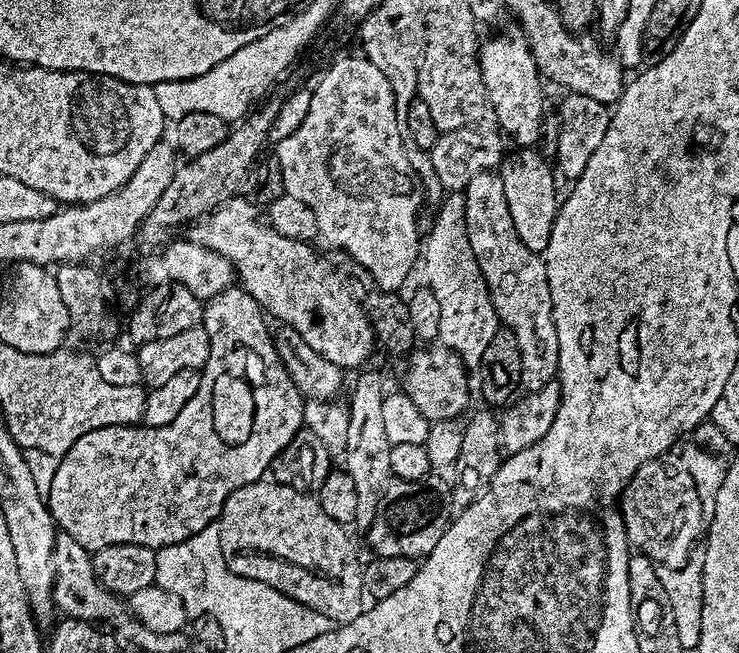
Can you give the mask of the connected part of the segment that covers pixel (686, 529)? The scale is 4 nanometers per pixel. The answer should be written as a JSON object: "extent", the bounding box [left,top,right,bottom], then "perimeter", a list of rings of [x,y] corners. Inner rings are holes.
{"extent":[619,460,706,570],"perimeter":[[[651,460],[633,474],[619,502],[629,545],[664,570],[679,568],[693,555],[696,539],[706,528],[706,504],[694,486],[694,478],[679,463]],[[705,504],[705,508],[704,508]]]}

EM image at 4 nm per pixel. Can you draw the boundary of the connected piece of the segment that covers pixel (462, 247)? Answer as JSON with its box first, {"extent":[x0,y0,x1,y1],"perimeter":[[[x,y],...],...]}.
{"extent":[422,194,497,354],"perimeter":[[[452,194],[447,198],[448,201],[445,199],[439,205],[440,213],[437,214],[436,221],[428,232],[428,241],[425,244],[423,241],[422,244],[424,276],[428,279],[425,280],[427,287],[431,288],[434,298],[438,300],[439,343],[448,351],[457,354],[472,351],[475,353],[489,331],[488,324],[497,323],[496,312],[488,297],[486,282],[478,270],[474,250],[470,250],[470,238],[464,229],[464,205],[461,197]]]}

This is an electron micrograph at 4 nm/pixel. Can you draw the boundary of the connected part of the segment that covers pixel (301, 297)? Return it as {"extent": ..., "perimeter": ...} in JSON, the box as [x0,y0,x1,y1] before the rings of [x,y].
{"extent":[190,194,374,370],"perimeter":[[[232,194],[221,200],[207,216],[198,217],[190,228],[191,240],[229,260],[244,291],[259,302],[261,309],[269,317],[277,316],[281,325],[298,330],[298,334],[306,338],[306,346],[314,346],[318,354],[322,354],[341,370],[359,369],[359,364],[368,356],[368,343],[373,343],[374,340],[374,329],[363,307],[357,301],[356,304],[352,301],[351,294],[340,285],[339,278],[332,276],[331,270],[312,253],[311,243],[280,236],[270,223],[263,219],[260,221],[260,216],[250,201],[236,195]]]}

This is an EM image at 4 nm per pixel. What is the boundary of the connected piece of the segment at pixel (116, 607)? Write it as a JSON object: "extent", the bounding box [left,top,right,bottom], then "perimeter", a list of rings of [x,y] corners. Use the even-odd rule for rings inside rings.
{"extent":[52,531,124,624],"perimeter":[[[62,531],[56,533],[52,550],[52,570],[54,574],[52,600],[61,613],[64,611],[65,617],[85,622],[104,622],[100,620],[109,620],[112,624],[119,622],[122,608],[124,612],[121,597],[109,592],[96,577],[88,549],[78,546],[78,542],[70,538],[70,534]]]}

